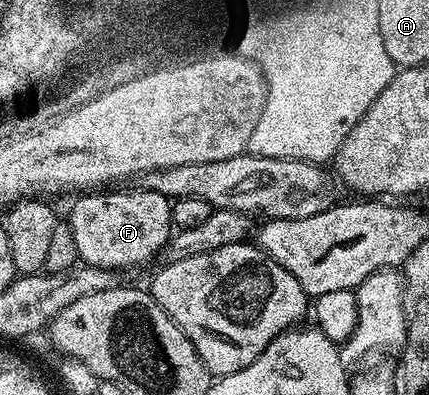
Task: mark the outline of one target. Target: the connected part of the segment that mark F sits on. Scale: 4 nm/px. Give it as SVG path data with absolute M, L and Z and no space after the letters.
M135 188L136 190L116 190L113 194L104 194L108 192L88 192L80 198L72 206L72 211L66 214L66 220L70 224L70 232L74 232L74 241L78 244L78 256L80 262L86 266L97 266L103 270L115 270L117 272L125 272L131 266L144 266L151 258L155 259L160 253L160 249L168 243L168 239L172 237L174 233L174 227L172 224L172 202L166 197L162 196L158 192L153 190L146 190L143 188Z

